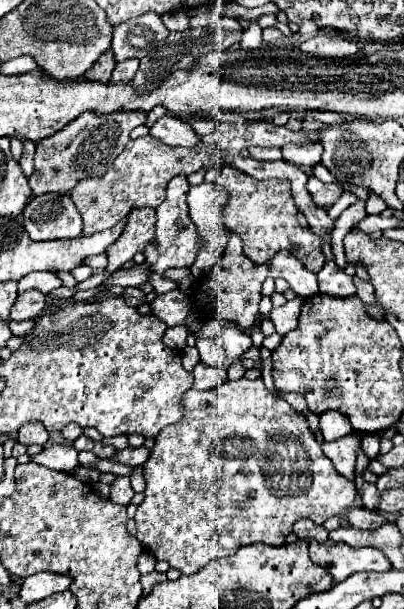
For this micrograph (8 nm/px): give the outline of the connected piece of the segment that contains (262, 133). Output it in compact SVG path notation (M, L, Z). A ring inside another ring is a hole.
M227 112L225 119L217 122L217 130L213 134L197 138L199 142L195 148L171 148L167 144L161 144L153 136L129 140L121 156L103 176L81 180L79 186L69 192L69 196L83 218L83 236L91 236L93 232L101 232L105 228L115 226L127 216L127 212L131 212L131 208L157 208L165 200L165 188L171 178L179 174L189 176L201 168L211 170L213 166L221 166L219 154L237 156L251 146L281 148L285 144L305 144L307 140L319 142L317 132L291 132L285 126L279 128L267 120L247 121L237 112Z

